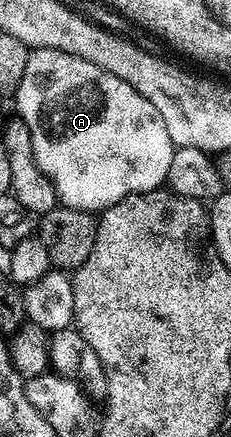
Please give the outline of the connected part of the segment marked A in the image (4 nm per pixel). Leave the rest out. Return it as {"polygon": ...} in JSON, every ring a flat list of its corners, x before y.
{"polygon":[[32,49,24,66,24,79,20,79,17,101,17,116,28,123,28,135,32,135,32,155,36,155,40,171,56,189,59,202,69,209,98,215,128,195,153,193,165,182,176,147,168,139,164,119,140,91,128,87,124,79,100,71,96,63,76,59,76,55,64,51]]}

